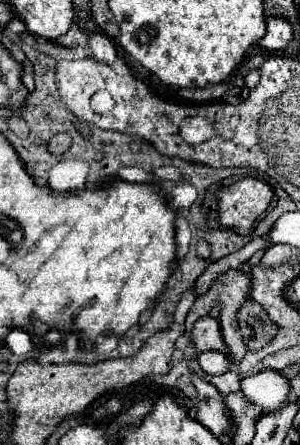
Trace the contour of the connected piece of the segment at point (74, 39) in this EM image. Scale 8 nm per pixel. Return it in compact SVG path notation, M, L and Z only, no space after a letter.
M72 24L70 30L68 30L64 36L60 36L58 42L60 42L62 46L68 46L68 48L74 48L74 46L86 46L86 44L88 44L88 36L86 36L76 24Z

